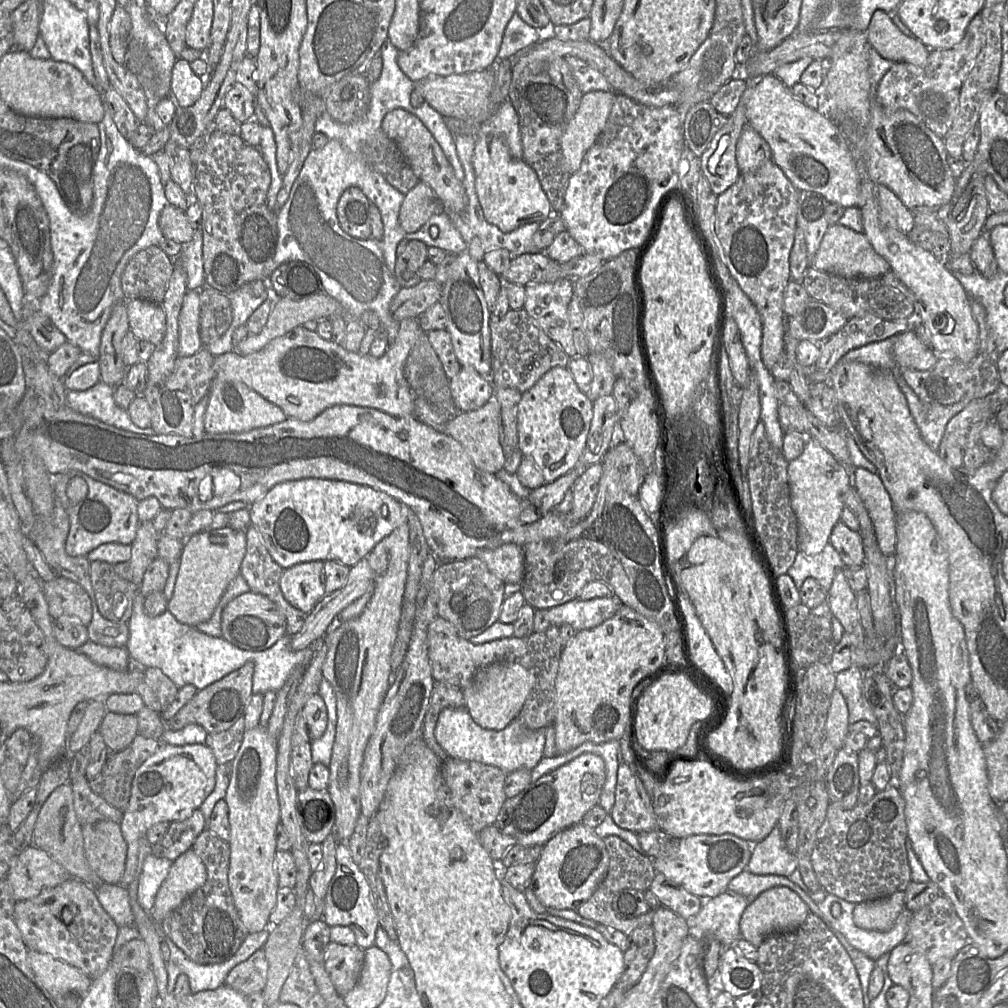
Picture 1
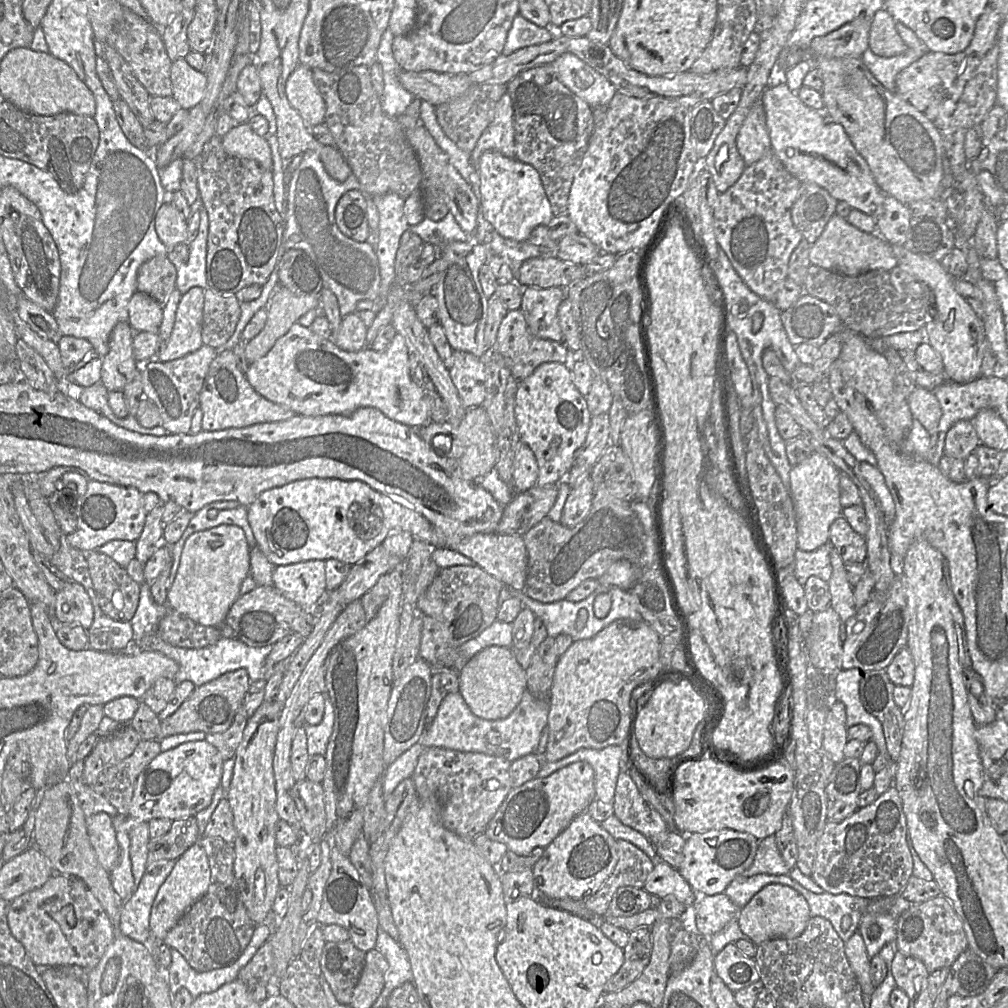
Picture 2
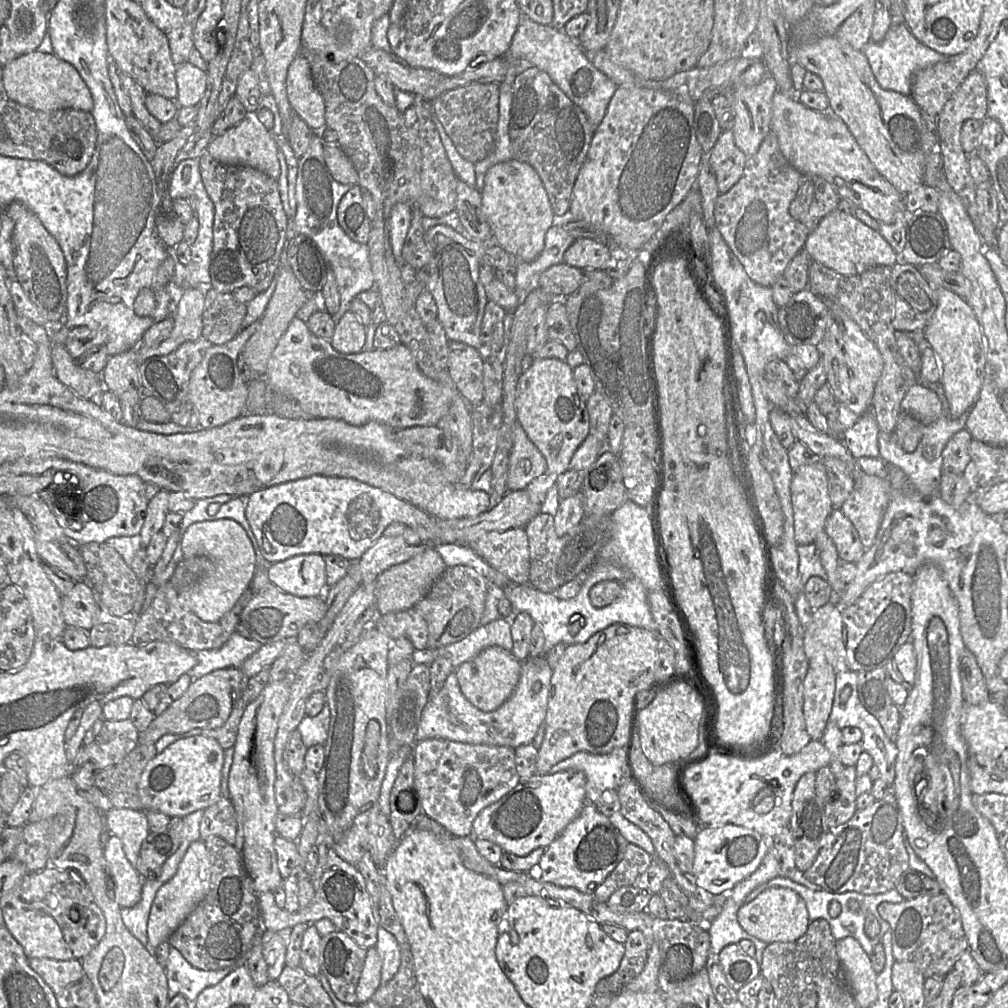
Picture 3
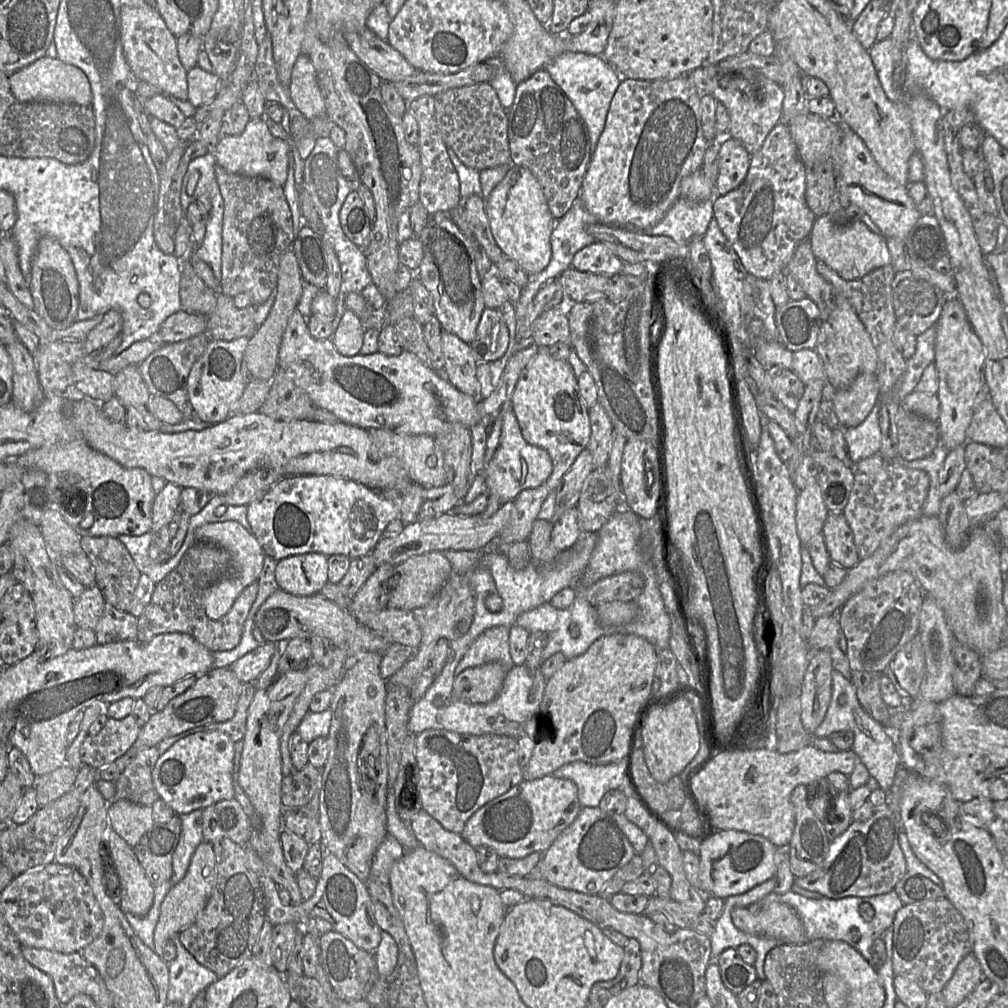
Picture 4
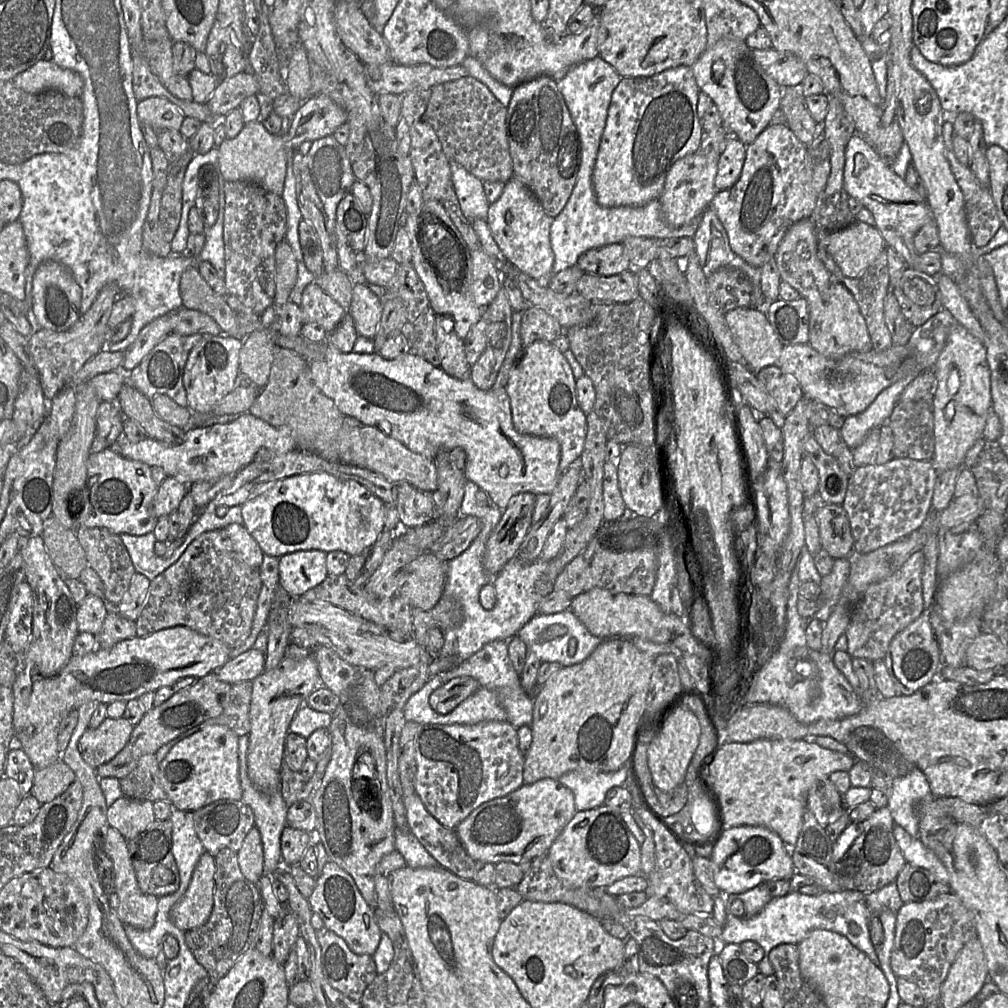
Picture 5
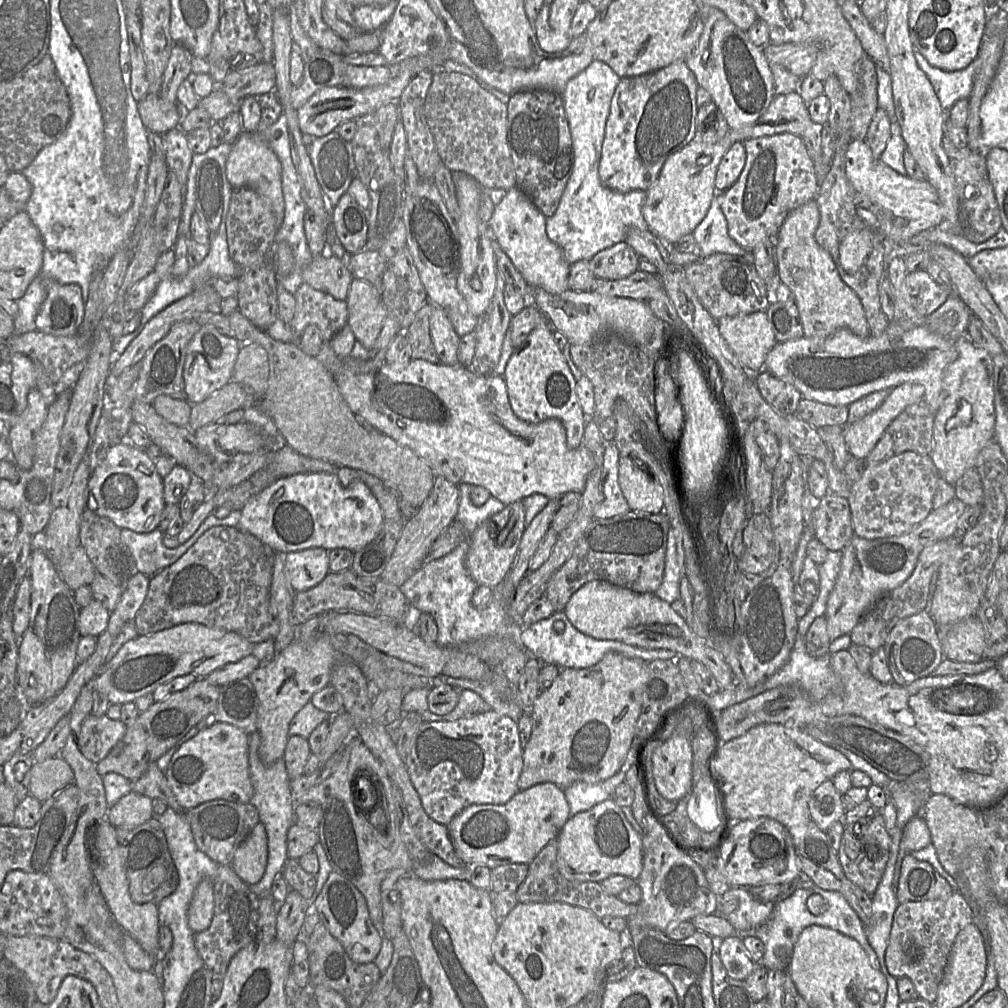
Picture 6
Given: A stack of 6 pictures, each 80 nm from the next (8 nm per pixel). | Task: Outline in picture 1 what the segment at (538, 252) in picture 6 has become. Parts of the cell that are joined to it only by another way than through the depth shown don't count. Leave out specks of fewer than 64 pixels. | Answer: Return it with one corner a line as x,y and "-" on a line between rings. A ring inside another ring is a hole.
495,134
477,136
472,164
475,188
484,217
502,232
511,232
528,223
542,223
556,214
535,170
523,159
514,158
502,137

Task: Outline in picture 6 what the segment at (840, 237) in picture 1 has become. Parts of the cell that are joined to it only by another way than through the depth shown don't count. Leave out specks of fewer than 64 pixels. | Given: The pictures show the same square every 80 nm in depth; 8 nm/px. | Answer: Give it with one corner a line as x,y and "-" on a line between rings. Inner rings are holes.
865,228
845,236
839,244
839,261
848,274
854,274
862,266
872,249
874,231

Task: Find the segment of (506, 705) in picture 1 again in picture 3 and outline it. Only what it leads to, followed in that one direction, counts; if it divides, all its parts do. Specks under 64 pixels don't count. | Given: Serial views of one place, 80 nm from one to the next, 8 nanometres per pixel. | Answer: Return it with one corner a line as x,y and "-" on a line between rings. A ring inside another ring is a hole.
489,646
458,668
456,676
462,694
478,709
489,712
501,706
513,693
521,670
521,662
500,646

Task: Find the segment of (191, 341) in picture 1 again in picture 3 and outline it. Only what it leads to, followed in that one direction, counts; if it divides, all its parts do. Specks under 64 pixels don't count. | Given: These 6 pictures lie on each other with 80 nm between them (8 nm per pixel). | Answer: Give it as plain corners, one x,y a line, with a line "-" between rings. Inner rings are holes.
199,287
183,291
173,314
173,330
170,336
157,347
139,343
133,347
139,363
153,356
168,355
185,342
195,341
202,336
205,294

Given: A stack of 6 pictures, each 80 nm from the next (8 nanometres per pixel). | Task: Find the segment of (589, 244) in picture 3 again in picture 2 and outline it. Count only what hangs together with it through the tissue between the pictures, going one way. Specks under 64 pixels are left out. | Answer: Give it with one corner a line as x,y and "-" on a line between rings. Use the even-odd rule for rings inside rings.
580,233
566,235
558,241
557,258
566,262
586,265
600,253
599,248

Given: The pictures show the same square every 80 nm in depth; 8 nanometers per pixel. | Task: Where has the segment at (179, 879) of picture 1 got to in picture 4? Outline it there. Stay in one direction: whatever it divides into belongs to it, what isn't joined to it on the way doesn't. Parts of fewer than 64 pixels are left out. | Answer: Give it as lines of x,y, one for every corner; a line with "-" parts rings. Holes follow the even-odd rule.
203,841
195,849
184,878
171,887
160,906
160,915
154,929
153,951
160,957
163,955
163,945
173,934
192,925
204,910
215,884
215,854
212,843

